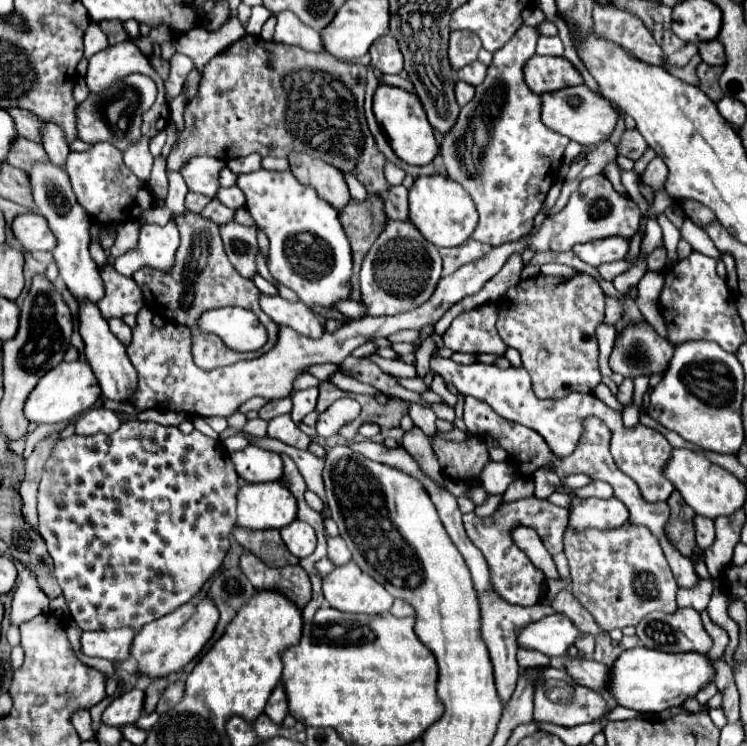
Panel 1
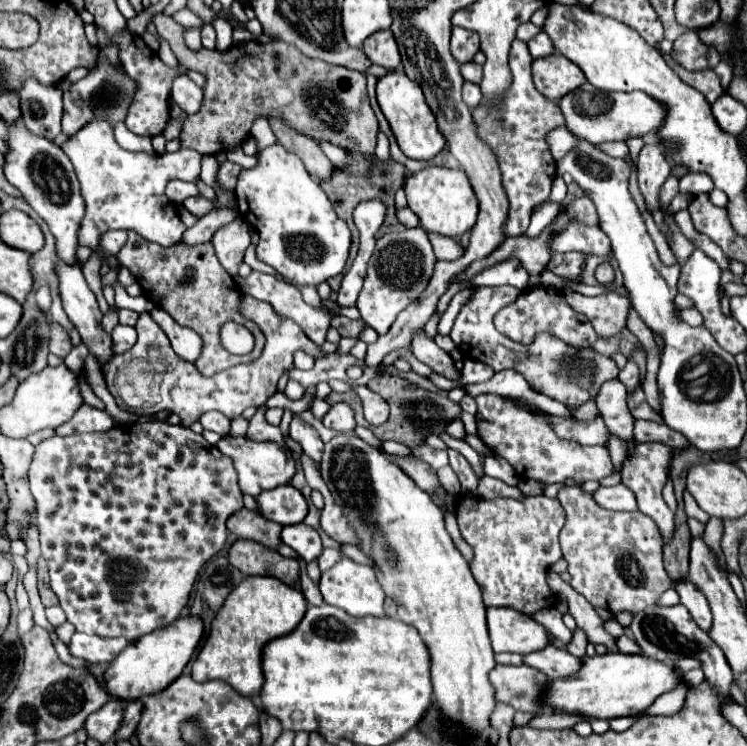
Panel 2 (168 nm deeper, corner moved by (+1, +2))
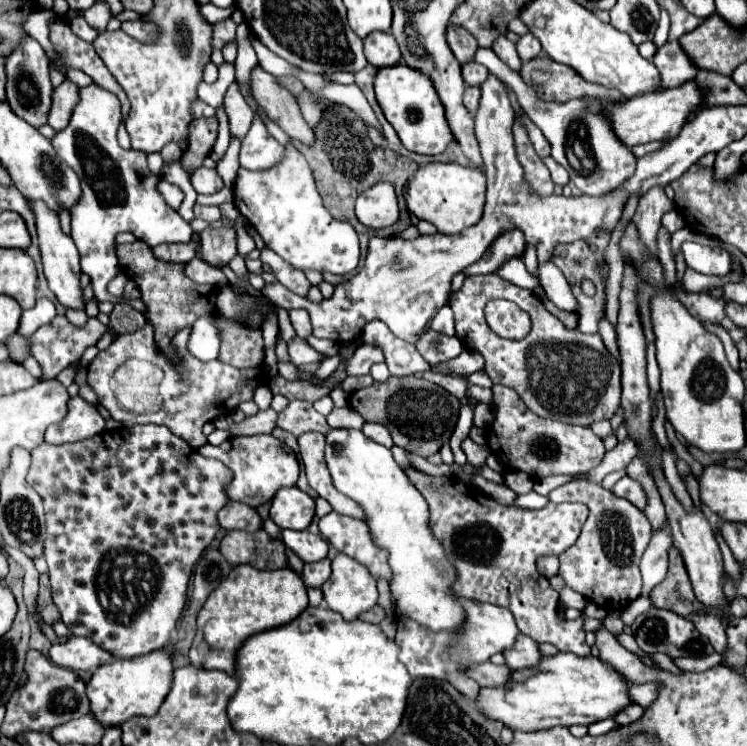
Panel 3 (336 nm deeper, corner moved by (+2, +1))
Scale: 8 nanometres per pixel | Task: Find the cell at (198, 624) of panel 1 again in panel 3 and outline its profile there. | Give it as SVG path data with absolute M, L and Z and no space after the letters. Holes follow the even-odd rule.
M169 648L153 650L145 656L115 660L99 666L87 684L87 696L91 700L93 716L105 726L123 724L131 716L153 716L163 704L173 684L173 652Z

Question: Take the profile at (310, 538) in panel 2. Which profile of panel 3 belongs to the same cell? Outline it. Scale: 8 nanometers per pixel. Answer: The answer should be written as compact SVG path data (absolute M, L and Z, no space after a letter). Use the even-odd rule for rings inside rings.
M283 530L281 532L283 544L291 548L303 562L317 562L327 556L329 544L319 536L307 530Z

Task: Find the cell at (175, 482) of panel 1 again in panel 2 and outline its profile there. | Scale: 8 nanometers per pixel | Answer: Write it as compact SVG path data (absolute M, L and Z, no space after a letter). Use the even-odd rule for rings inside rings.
M164 421L118 425L106 433L84 433L84 435L70 435L70 437L54 435L50 439L44 439L40 445L36 445L36 451L32 457L30 491L38 505L38 529L40 529L42 557L48 563L50 585L52 585L52 591L58 595L60 607L64 609L68 621L80 633L90 633L98 637L126 637L128 643L134 643L142 635L148 635L178 619L182 609L188 605L188 597L194 587L198 571L226 543L226 535L228 535L226 519L236 509L244 507L242 491L238 487L238 473L232 461L224 457L214 445L210 445L202 435L182 425L168 425Z

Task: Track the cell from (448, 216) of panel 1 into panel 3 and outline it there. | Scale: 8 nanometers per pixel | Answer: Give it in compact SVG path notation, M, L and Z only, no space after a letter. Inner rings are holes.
M437 162L421 166L409 182L405 202L407 208L419 218L437 226L443 234L457 234L481 220L485 206L485 176L477 168L465 168L455 162Z

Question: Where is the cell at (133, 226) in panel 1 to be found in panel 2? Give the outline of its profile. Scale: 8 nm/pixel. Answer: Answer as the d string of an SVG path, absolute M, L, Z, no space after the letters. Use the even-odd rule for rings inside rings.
M129 230L128 241L116 255L120 263L130 269L130 273L136 277L138 285L142 285L142 293L154 301L156 307L164 309L178 325L182 327L194 327L202 339L204 339L204 355L196 361L196 367L204 375L214 375L222 369L228 369L238 363L250 363L260 357L264 347L264 335L262 331L248 319L244 319L238 313L238 301L240 301L240 289L236 287L234 279L222 269L220 261L214 255L212 243L202 243L194 247L186 247L184 243L178 243L174 247L160 247L156 243L149 242ZM228 321L234 321L238 325L244 325L254 335L254 349L246 355L232 355L224 349L220 341L220 327Z

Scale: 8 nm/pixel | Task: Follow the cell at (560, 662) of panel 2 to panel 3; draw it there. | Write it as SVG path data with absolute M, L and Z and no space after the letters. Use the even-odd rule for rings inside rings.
M521 636L517 638L513 650L505 650L505 662L509 668L513 670L523 670L523 668L531 668L531 666L539 666L543 660L543 654L539 650L539 644L535 640L531 640L529 636Z

